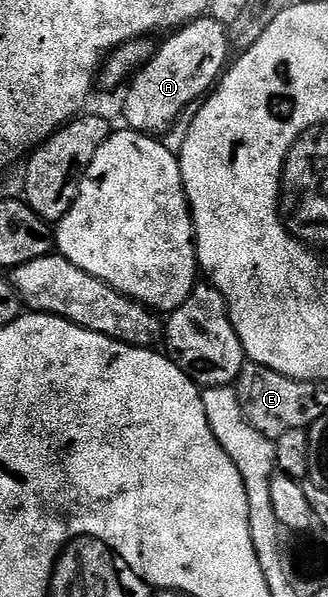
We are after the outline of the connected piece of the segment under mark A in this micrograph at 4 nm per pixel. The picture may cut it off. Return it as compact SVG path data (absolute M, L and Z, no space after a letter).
M211 16L195 18L183 26L171 31L164 43L159 43L155 54L134 74L127 83L128 91L124 94L124 122L123 125L140 134L153 136L163 135L163 130L187 108L188 105L199 103L215 87L219 77L229 65L230 43L227 32L222 24Z

